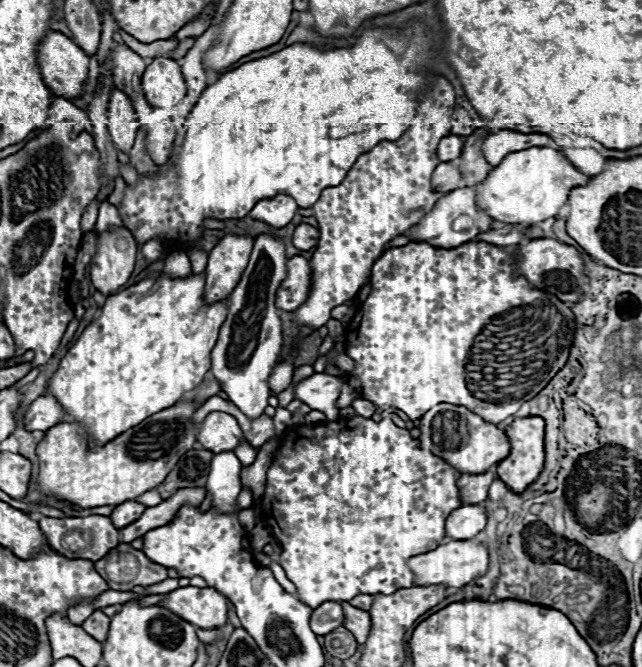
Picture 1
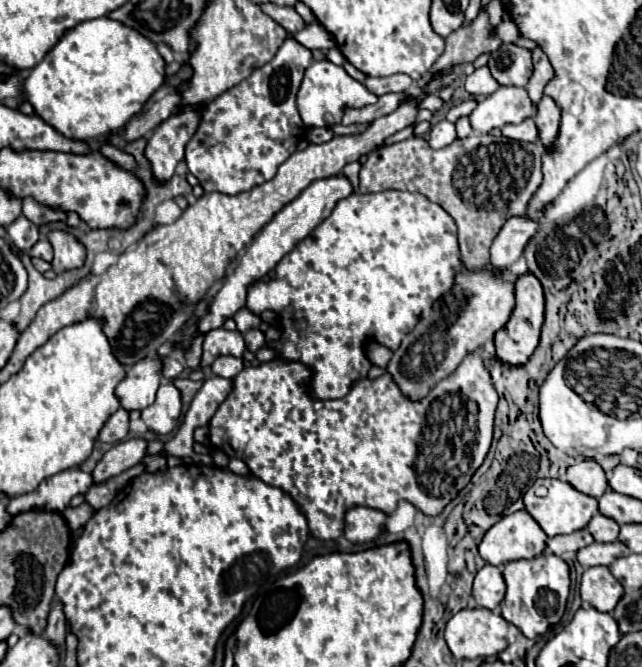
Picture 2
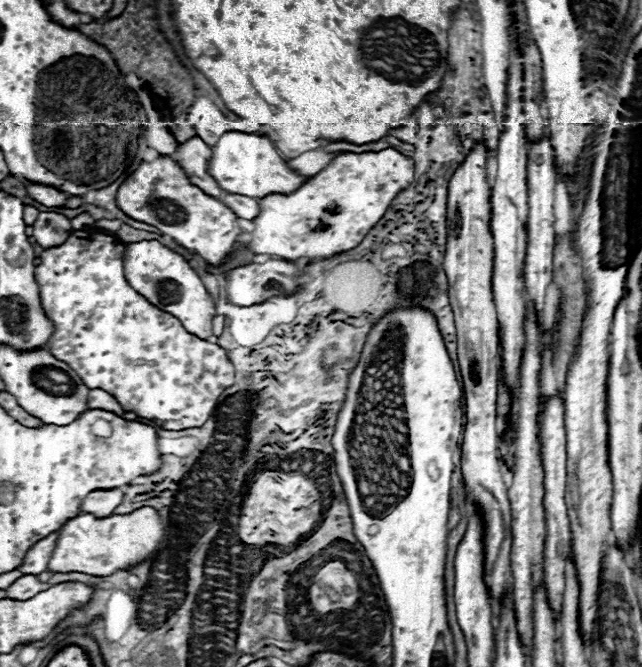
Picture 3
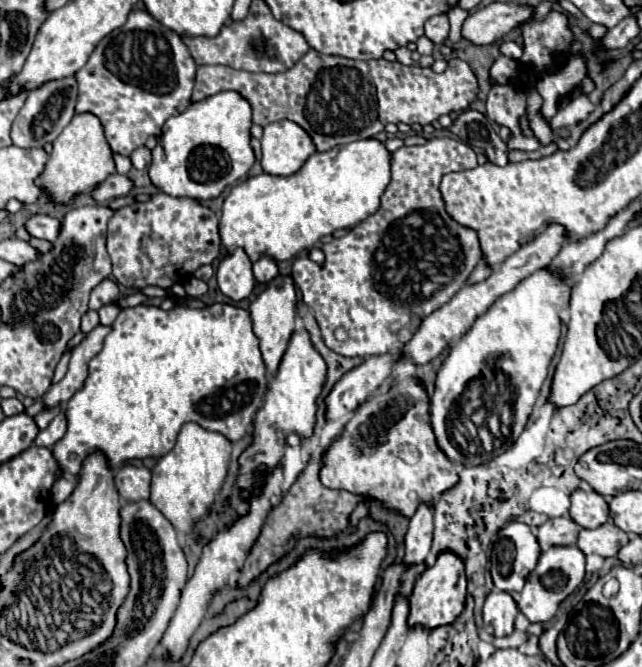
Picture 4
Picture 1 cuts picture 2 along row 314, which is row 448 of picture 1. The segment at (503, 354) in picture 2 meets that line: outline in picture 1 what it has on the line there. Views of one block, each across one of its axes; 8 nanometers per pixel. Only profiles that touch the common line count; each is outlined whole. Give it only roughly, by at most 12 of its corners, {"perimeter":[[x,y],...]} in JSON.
{"perimeter":[[544,420],[506,424],[498,476],[524,492],[544,466]]}

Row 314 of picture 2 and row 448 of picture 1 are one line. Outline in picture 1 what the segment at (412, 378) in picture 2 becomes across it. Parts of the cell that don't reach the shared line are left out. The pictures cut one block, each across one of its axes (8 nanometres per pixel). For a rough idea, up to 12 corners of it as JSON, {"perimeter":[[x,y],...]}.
{"perimeter":[[462,406],[420,418],[420,446],[460,474],[510,454],[504,426]]}

